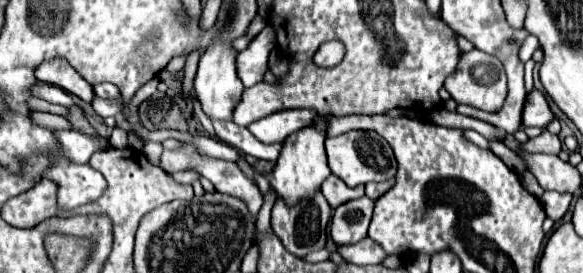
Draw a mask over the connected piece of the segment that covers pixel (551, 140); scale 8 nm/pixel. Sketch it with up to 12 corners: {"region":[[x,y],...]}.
{"region":[[547,128],[523,150],[559,154],[561,140]]}

